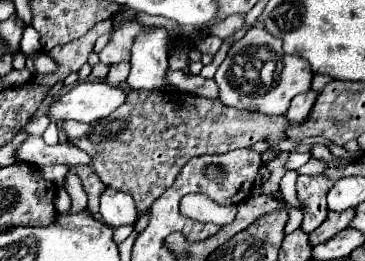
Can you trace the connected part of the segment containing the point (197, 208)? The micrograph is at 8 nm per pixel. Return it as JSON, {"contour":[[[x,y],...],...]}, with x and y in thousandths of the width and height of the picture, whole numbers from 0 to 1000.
{"contour":[[[532,739],[532,747],[510,747],[493,778],[493,816],[553,847],[553,854],[586,854],[586,862],[625,862],[641,824],[647,824],[647,793],[614,793],[597,785],[592,770],[581,770],[570,747],[559,739]]]}

